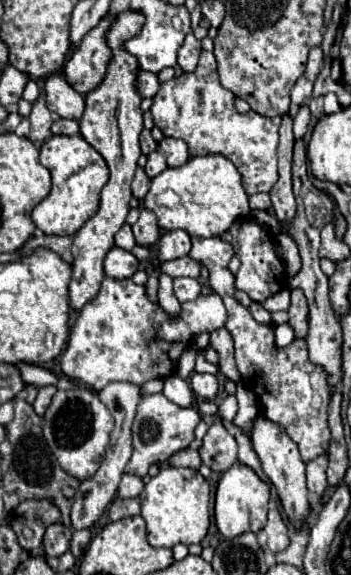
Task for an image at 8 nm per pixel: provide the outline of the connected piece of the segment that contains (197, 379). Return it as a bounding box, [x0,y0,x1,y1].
[190,373,218,401]

